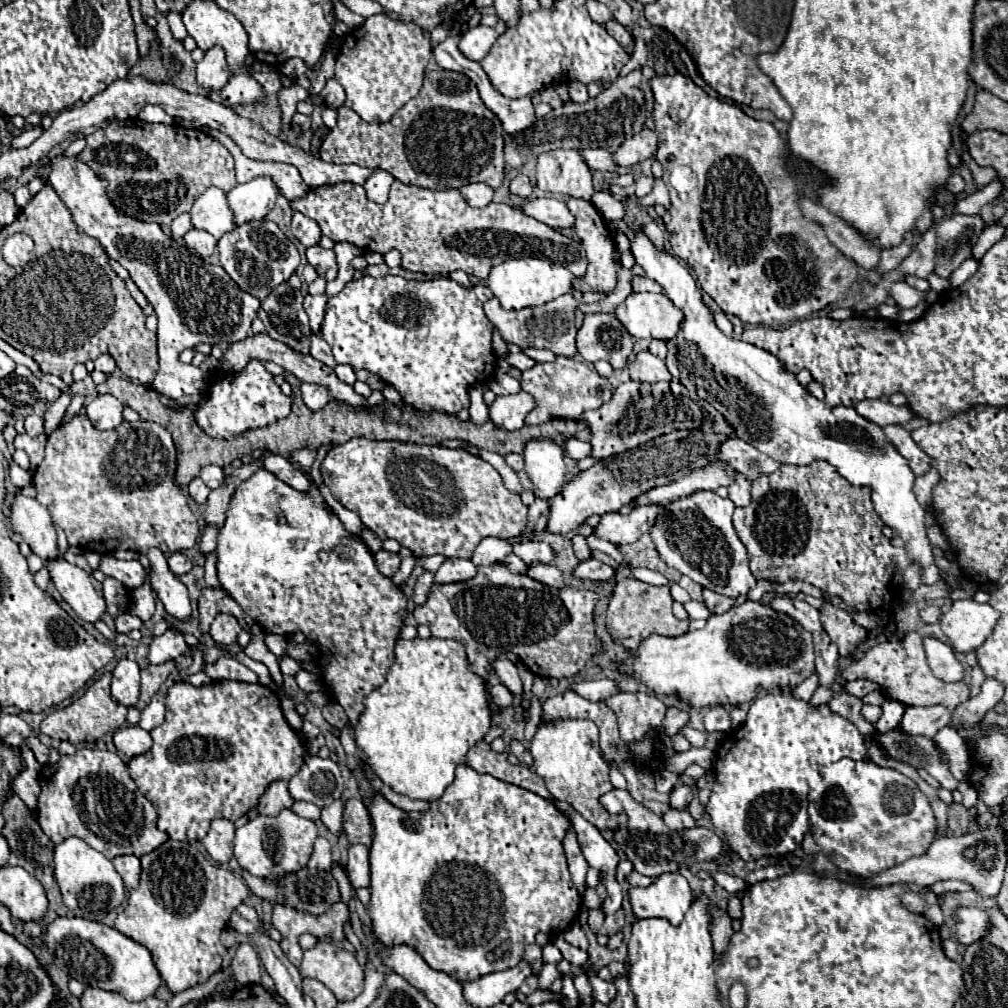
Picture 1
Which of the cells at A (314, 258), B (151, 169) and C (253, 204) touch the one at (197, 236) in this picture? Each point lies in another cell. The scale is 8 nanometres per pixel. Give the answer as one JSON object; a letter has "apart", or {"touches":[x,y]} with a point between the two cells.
{"A":"apart","B":"apart","C":"apart"}

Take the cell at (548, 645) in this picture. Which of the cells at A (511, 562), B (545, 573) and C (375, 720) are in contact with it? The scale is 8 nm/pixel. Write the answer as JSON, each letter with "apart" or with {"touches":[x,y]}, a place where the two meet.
{"A":{"touches":[511,572]},"B":{"touches":[543,583]},"C":{"touches":[464,653]}}

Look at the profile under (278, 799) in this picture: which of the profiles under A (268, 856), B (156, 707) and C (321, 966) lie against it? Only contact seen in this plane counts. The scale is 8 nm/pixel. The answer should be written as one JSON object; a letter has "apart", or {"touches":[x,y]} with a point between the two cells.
{"A":{"touches":[274,816]},"B":"apart","C":"apart"}

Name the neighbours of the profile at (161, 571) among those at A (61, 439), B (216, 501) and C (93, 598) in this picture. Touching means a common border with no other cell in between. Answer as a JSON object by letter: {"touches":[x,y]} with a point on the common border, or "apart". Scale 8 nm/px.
{"A":{"touches":[158,549]},"B":"apart","C":"apart"}

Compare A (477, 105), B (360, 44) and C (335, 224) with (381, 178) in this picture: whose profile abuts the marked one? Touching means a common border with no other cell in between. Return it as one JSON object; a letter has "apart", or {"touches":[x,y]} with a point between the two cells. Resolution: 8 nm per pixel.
{"A":{"touches":[387,171]},"B":"apart","C":{"touches":[376,202]}}

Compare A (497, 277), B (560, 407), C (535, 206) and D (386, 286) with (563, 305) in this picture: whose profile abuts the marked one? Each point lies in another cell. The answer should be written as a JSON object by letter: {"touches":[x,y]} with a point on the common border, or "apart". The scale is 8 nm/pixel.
{"A":{"touches":[528,306]},"B":{"touches":[564,356]},"C":"apart","D":{"touches":[486,314]}}

